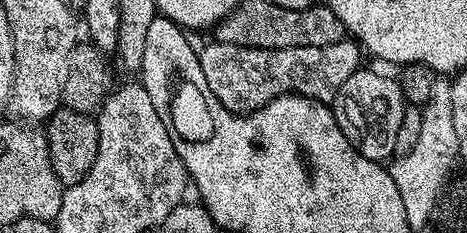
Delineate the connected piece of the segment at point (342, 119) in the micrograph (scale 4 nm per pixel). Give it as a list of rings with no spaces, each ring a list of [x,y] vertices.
[[[367,66],[357,68],[346,82],[342,82],[340,93],[331,105],[342,134],[366,158],[387,161],[394,153],[394,142],[398,138],[398,126],[406,111],[406,101],[399,83],[380,72],[371,72]]]

